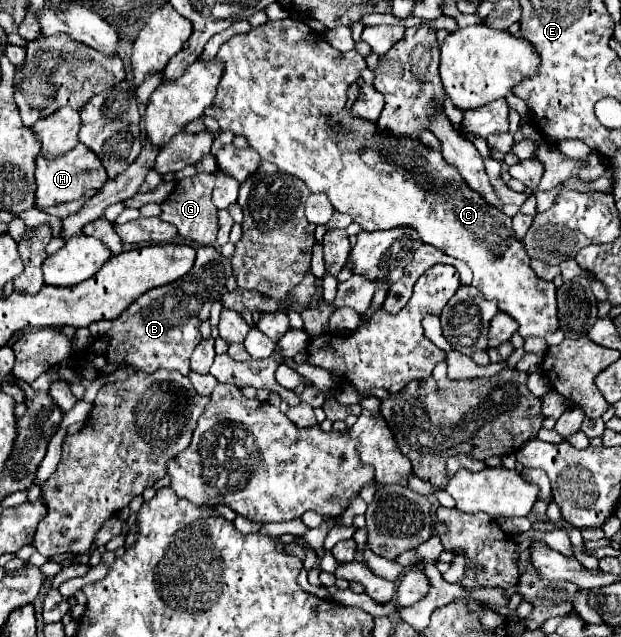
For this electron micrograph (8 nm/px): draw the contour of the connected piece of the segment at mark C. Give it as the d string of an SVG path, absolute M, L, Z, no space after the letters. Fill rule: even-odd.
M287 18L287 20L277 20L277 22L267 22L263 26L257 26L253 28L249 34L243 34L243 36L233 36L231 40L227 40L219 54L217 54L217 60L221 60L225 64L225 74L223 74L217 94L215 96L214 103L205 110L205 116L211 116L219 122L221 130L229 130L233 134L243 134L247 140L249 140L249 146L263 158L263 160L269 160L273 164L279 166L279 170L287 172L287 174L293 174L297 176L299 180L303 180L307 184L307 188L311 192L325 192L329 202L335 206L335 210L343 212L343 214L349 214L353 218L353 222L357 222L363 230L367 232L375 232L375 230L391 230L391 228L397 228L397 226L407 226L407 228L413 228L417 230L419 238L423 244L431 244L439 250L443 250L445 254L453 256L453 258L459 258L463 262L469 264L471 272L473 272L473 286L477 290L483 292L483 296L487 300L495 300L499 310L509 314L511 318L517 320L519 324L519 334L523 338L527 336L545 336L549 332L555 332L559 328L559 322L557 322L557 302L555 302L555 284L553 282L543 282L541 278L537 278L529 266L529 256L523 248L523 244L517 240L517 236L513 234L513 228L511 228L511 218L505 216L497 206L489 206L489 202L485 202L485 198L481 198L481 194L477 194L475 190L471 190L467 186L467 182L461 178L461 174L457 174L457 168L455 166L449 166L445 164L441 152L437 150L431 150L427 148L425 144L419 142L419 138L409 138L409 136L395 136L395 134L385 134L385 132L377 132L377 124L373 122L365 122L363 118L357 118L353 116L347 108L345 108L345 102L347 101L347 89L349 84L355 83L360 77L361 70L365 68L365 60L363 56L357 52L357 50L351 50L351 52L339 52L335 50L321 34L313 32L305 22L301 20L293 20L293 18Z

